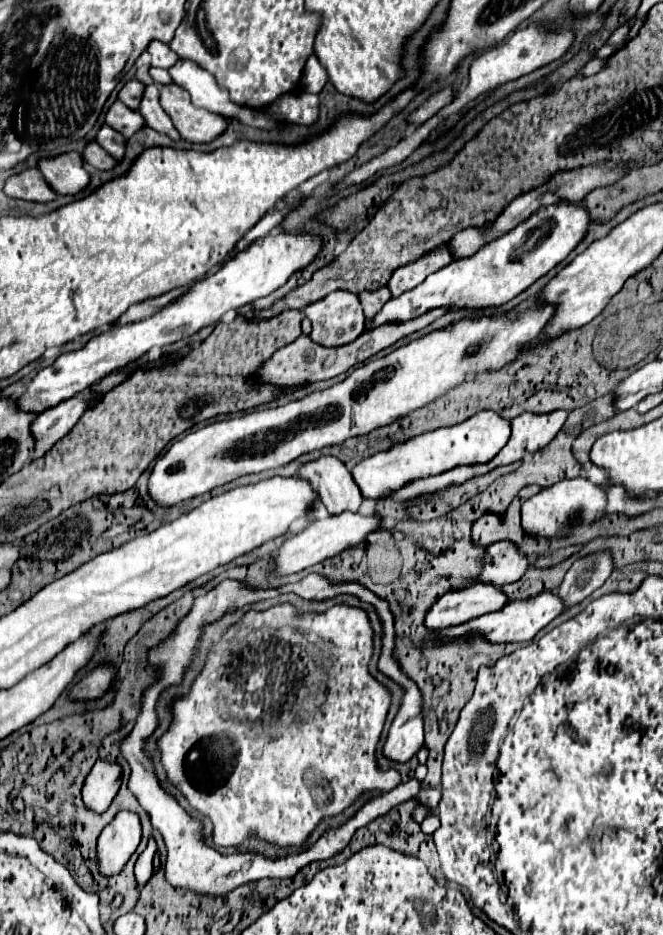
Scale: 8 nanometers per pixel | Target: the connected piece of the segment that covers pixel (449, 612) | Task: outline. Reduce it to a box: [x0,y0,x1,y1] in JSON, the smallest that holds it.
[425,583,507,629]

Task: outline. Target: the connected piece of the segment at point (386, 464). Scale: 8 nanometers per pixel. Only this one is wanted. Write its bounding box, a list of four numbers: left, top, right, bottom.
[351,411,511,499]

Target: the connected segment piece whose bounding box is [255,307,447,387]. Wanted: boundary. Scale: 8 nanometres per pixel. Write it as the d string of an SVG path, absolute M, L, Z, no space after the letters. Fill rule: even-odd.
M437 307L437 311L427 311L425 315L419 315L417 319L411 319L409 323L385 323L385 327L375 327L373 331L363 331L353 343L347 343L345 347L333 347L333 349L331 347L321 347L319 343L313 343L307 335L301 335L297 341L293 341L287 347L279 349L269 359L269 363L265 363L263 369L259 369L255 373L255 377L261 383L275 383L275 385L281 385L281 387L299 387L303 383L315 383L315 381L331 379L335 375L345 373L353 365L359 365L359 363L367 361L371 355L379 353L381 349L385 349L389 345L393 345L401 337L411 335L413 331L419 331L419 329L427 327L431 321L445 315L445 311L447 311L447 307Z

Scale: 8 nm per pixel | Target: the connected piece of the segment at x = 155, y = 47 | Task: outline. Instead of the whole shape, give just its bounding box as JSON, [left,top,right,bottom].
[147,41,179,69]

